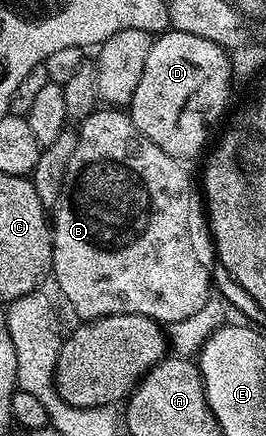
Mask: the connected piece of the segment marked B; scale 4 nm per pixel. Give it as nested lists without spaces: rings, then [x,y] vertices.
[[[99,107],[92,115],[88,115],[80,123],[77,130],[78,142],[76,151],[68,163],[67,174],[64,175],[63,190],[60,191],[58,204],[52,209],[52,228],[54,230],[54,267],[52,281],[58,284],[60,292],[66,296],[66,301],[82,316],[82,319],[107,317],[117,313],[131,313],[132,315],[148,315],[159,323],[173,323],[180,319],[188,319],[188,315],[196,315],[200,307],[212,296],[210,290],[210,261],[215,260],[216,254],[212,248],[210,226],[204,212],[204,197],[194,186],[190,173],[183,162],[176,157],[169,157],[148,135],[144,135],[132,123],[129,112],[118,107]]]

